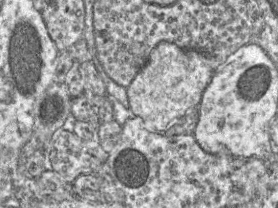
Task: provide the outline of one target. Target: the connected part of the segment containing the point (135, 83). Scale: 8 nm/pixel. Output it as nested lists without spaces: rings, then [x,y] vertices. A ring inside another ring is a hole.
[[[161,41],[126,89],[131,115],[141,118],[153,130],[164,133],[172,123],[199,106],[202,94],[215,71],[203,53]]]

